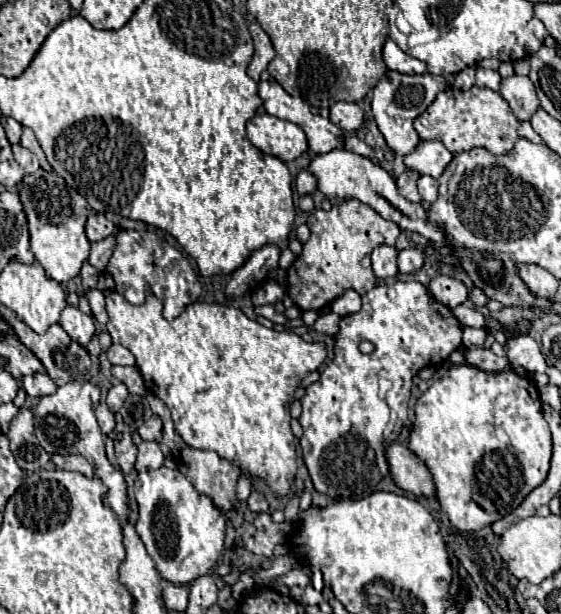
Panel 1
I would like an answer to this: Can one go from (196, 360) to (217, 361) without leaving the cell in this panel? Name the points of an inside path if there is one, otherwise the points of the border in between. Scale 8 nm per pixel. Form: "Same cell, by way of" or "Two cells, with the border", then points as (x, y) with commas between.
Same cell, by way of (206, 353)

